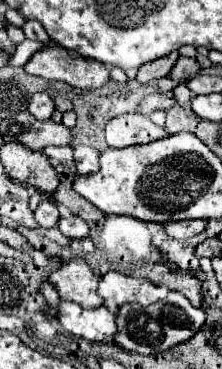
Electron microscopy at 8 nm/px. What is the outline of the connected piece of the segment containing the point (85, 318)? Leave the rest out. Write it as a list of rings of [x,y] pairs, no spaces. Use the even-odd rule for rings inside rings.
[[[60,300],[58,322],[68,334],[86,338],[90,342],[112,342],[116,334],[114,314],[106,306],[84,310],[74,302]]]

